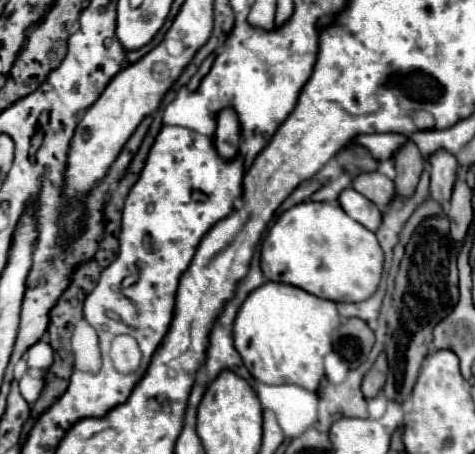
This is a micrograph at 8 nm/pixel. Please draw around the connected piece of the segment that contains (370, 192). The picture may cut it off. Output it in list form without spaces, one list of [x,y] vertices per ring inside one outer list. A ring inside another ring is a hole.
[[[372,171],[372,173],[360,173],[358,177],[354,177],[354,183],[352,187],[362,193],[366,199],[370,199],[372,203],[376,203],[380,209],[386,209],[388,203],[394,199],[396,195],[396,189],[394,189],[394,183],[378,173],[378,171]]]

